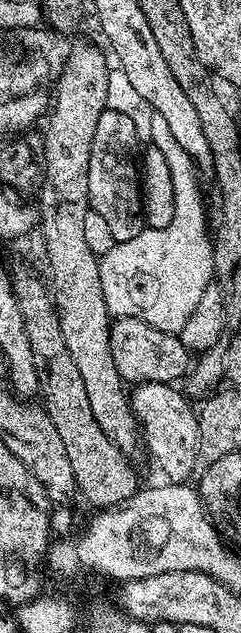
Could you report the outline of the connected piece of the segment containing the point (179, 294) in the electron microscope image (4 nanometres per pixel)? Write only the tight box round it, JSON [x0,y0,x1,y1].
[98,114,215,334]

